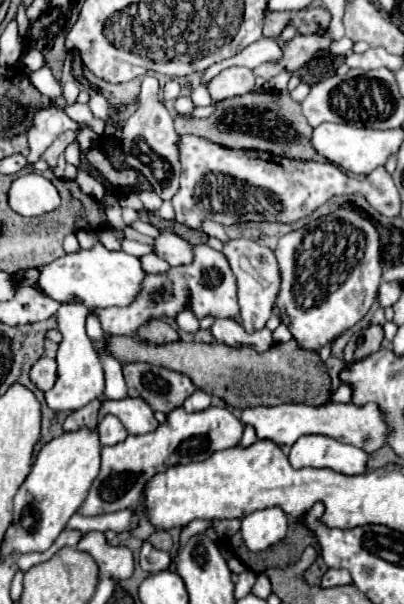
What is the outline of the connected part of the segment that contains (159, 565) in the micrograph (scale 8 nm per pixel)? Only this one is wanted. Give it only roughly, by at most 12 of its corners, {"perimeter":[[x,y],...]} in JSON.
{"perimeter":[[144,541],[140,567],[158,573],[170,567],[170,555]]}

